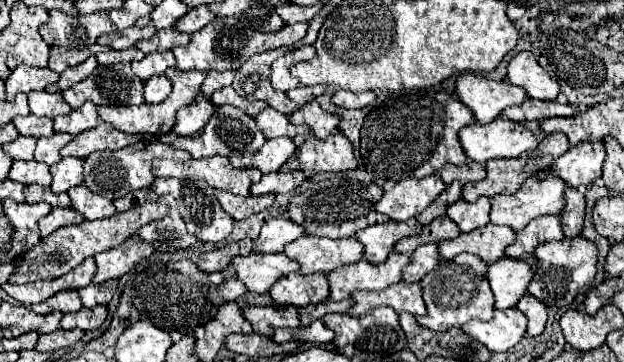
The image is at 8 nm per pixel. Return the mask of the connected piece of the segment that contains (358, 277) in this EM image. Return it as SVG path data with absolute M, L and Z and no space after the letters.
M393 251L389 253L387 261L381 265L373 265L361 259L353 265L335 269L327 275L329 295L333 301L341 301L345 297L351 297L353 291L359 291L359 289L373 289L373 291L387 289L389 285L401 281L401 273L407 263L409 263L407 255Z

